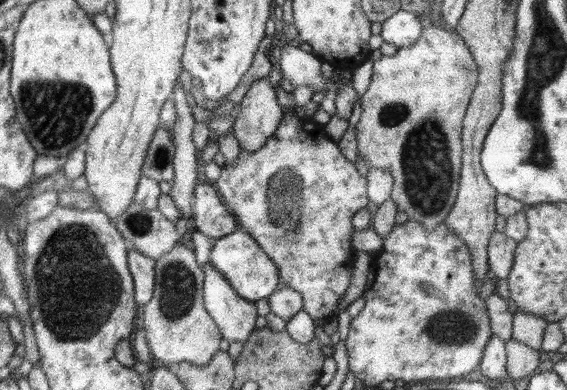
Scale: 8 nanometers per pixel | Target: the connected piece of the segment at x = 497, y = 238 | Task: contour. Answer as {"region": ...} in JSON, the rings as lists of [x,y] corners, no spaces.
{"region":[[[494,231],[487,245],[488,264],[490,271],[496,275],[495,281],[508,279],[513,267],[517,242],[507,237],[504,231]]]}

